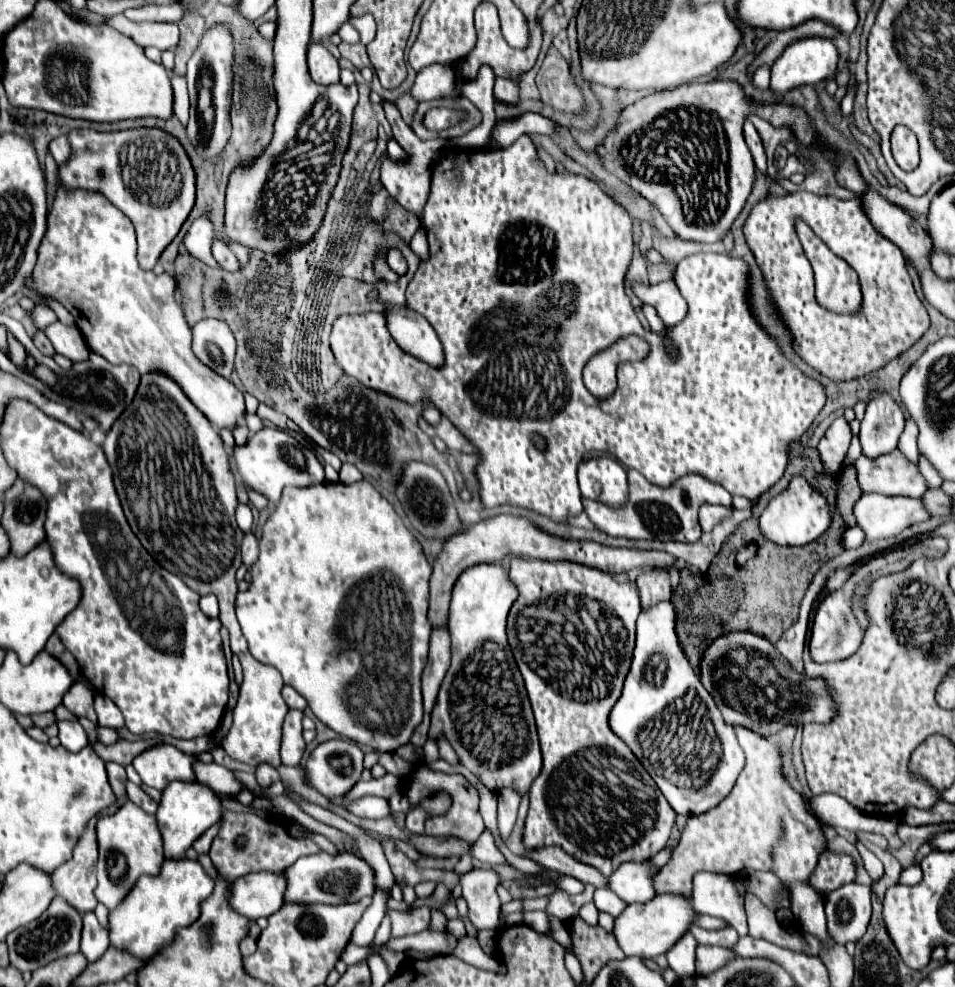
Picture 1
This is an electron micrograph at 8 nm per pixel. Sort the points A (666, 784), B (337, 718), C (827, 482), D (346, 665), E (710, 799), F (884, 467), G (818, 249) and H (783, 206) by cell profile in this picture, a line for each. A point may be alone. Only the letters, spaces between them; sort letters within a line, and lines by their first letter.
A E
B D
C
F
G
H

